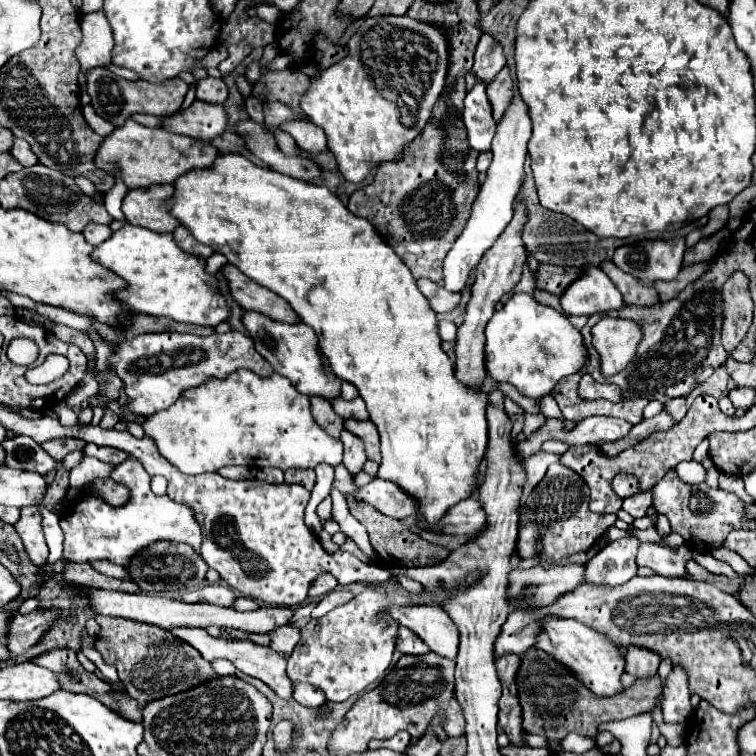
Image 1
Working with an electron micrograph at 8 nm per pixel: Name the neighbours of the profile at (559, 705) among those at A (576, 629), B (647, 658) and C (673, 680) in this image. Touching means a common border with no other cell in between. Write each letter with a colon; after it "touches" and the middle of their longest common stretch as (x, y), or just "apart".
A: touches (576, 676)
B: touches (647, 676)
C: touches (662, 690)

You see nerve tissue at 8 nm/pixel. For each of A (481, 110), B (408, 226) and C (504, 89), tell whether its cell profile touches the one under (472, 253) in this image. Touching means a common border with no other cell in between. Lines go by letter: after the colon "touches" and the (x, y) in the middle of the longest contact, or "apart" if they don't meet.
A: touches (493, 137)
B: touches (458, 234)
C: touches (506, 109)

